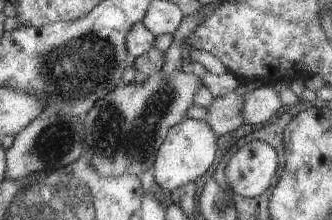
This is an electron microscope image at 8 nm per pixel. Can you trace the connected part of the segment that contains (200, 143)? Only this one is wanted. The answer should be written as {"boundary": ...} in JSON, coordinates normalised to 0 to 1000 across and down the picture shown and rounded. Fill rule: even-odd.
{"boundary":[[[557,536],[548,555],[515,582],[512,609],[494,632],[482,668],[476,718],[461,768],[464,818],[488,864],[524,868],[527,855],[551,850],[557,836],[587,827],[651,727],[651,614],[639,577],[620,550]]]}

